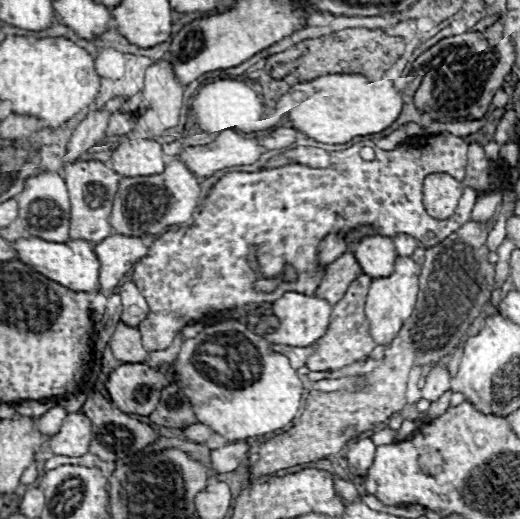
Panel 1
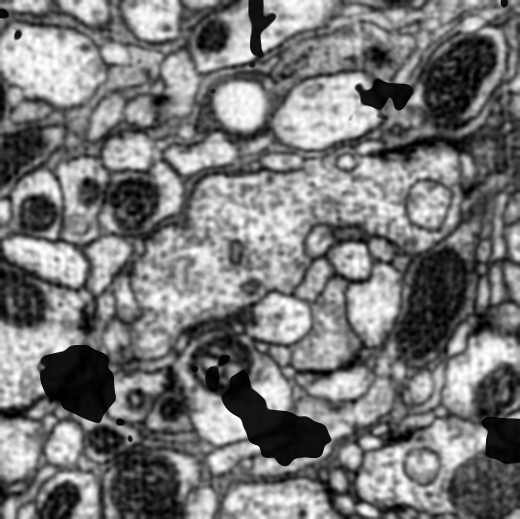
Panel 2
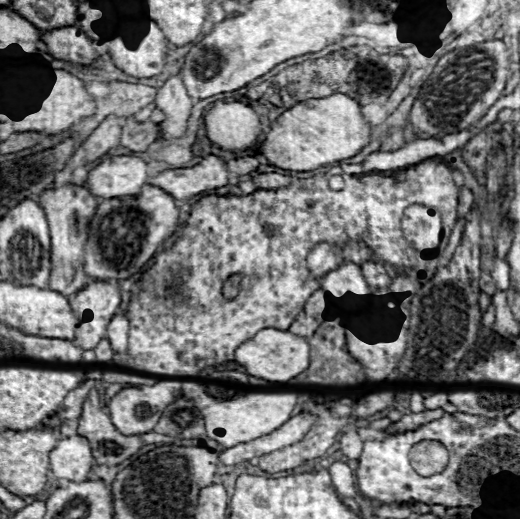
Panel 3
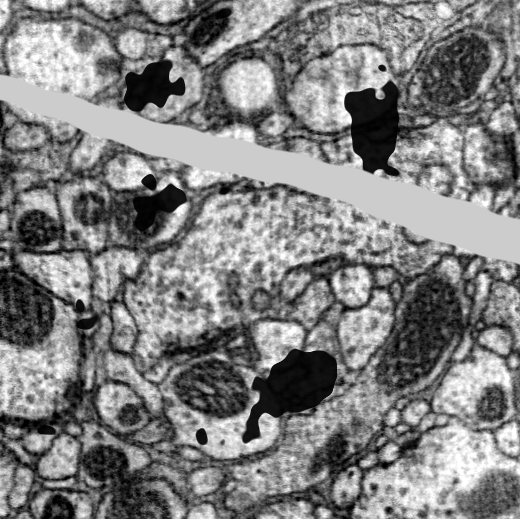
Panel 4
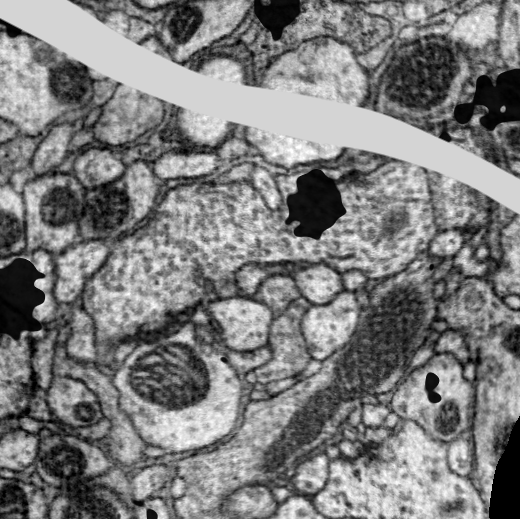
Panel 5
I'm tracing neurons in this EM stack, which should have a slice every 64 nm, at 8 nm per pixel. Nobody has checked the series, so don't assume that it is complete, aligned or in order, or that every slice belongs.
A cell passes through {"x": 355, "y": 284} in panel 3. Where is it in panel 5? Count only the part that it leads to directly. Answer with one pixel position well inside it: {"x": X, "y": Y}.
{"x": 319, "y": 285}

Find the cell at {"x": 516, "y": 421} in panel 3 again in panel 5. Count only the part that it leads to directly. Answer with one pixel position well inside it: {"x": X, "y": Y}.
{"x": 460, "y": 455}

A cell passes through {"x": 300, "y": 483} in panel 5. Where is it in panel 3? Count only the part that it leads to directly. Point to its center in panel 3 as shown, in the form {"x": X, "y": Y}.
{"x": 350, "y": 444}

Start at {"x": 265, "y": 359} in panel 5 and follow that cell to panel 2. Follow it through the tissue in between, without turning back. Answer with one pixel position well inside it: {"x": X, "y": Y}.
{"x": 282, "y": 354}

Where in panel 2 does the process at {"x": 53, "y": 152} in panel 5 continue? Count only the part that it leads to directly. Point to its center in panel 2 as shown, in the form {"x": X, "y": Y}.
{"x": 109, "y": 112}

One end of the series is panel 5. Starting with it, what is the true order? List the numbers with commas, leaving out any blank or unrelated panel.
5, 4, 1, 2, 3

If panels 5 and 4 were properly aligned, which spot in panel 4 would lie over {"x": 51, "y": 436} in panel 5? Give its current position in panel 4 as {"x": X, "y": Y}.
{"x": 96, "y": 441}

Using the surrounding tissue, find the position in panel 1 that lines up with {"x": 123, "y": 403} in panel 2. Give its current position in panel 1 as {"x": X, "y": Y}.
{"x": 130, "y": 398}

